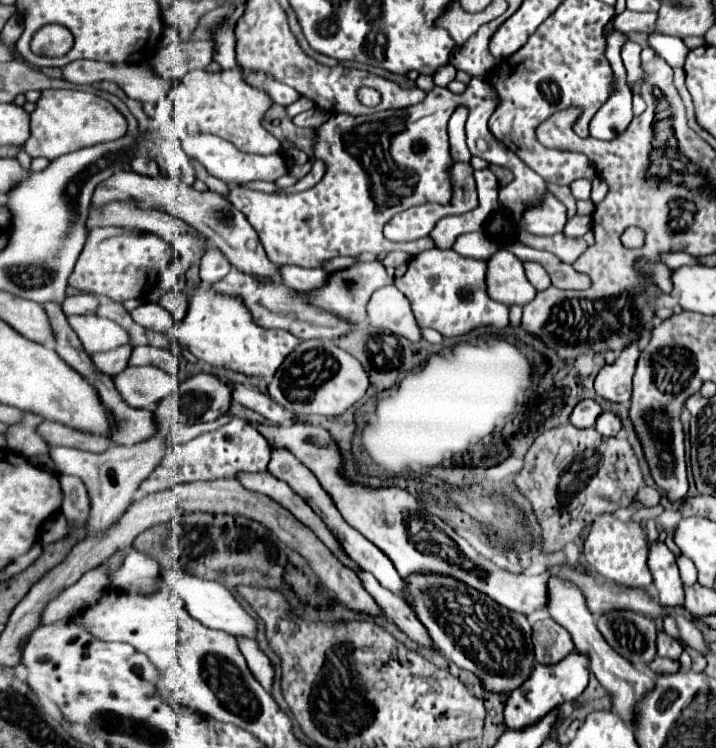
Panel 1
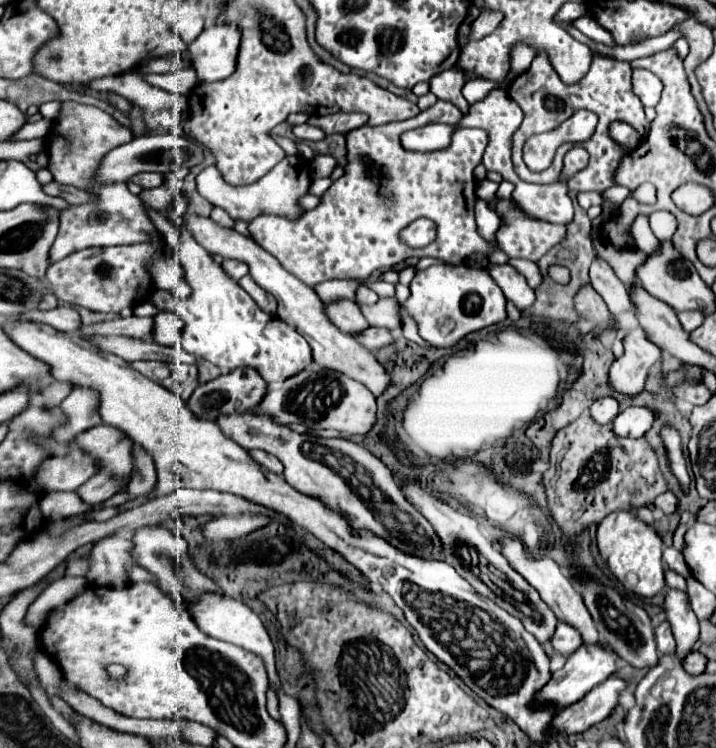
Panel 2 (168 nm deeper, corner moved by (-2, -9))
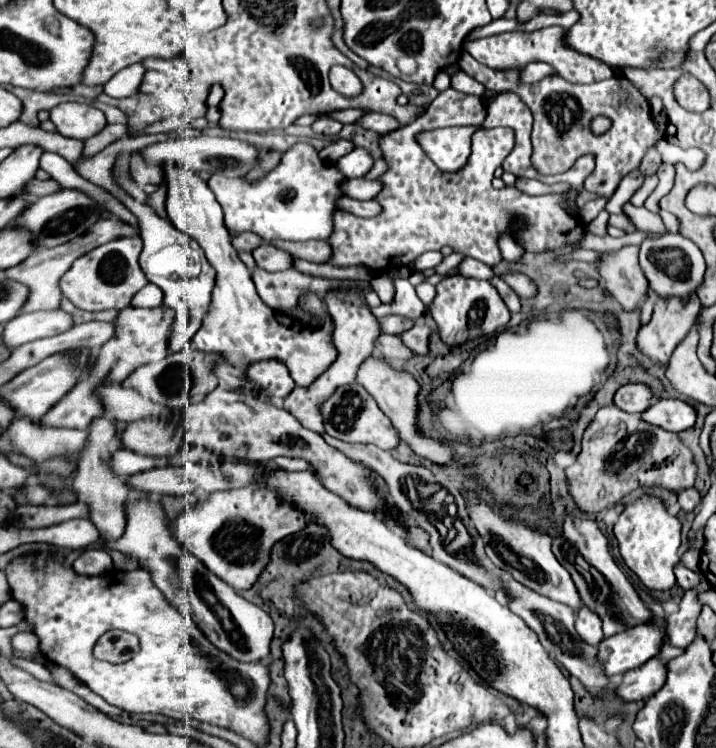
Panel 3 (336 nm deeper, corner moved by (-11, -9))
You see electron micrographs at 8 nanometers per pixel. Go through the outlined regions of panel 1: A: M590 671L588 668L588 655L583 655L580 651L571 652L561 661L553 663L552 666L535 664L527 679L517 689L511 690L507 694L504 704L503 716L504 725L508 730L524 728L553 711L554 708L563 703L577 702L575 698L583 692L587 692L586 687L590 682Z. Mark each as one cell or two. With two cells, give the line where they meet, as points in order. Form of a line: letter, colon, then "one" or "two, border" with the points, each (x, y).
A: one

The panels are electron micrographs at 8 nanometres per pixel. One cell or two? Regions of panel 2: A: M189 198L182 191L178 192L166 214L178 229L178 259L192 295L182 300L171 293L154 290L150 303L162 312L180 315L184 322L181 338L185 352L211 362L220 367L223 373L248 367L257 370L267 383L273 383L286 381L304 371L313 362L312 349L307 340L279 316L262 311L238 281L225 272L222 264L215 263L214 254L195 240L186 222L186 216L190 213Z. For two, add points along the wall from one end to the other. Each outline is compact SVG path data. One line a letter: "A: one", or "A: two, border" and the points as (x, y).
A: one

